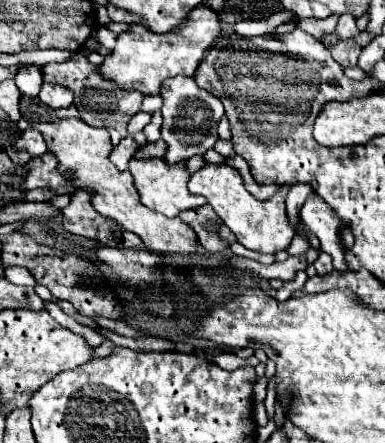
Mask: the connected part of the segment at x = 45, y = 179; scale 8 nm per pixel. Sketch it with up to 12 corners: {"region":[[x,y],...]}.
{"region":[[52,152],[28,162],[24,190],[64,184]]}

